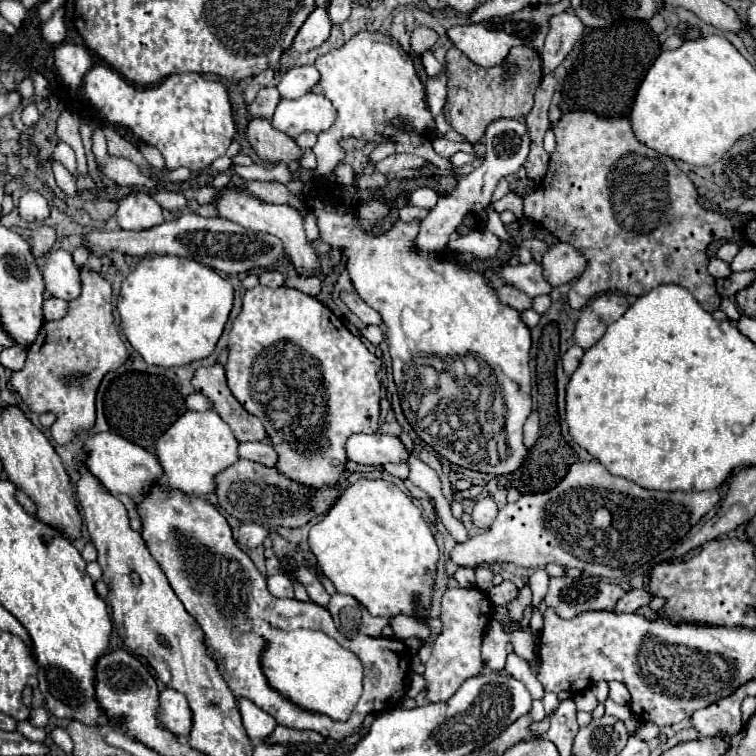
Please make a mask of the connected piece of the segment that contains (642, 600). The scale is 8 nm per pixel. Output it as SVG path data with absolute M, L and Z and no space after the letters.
M634 589L628 591L616 605L614 605L614 613L636 613L640 607L648 605L652 601L652 595L646 589Z

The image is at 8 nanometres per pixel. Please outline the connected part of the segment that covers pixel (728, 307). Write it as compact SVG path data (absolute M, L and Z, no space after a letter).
M724 297L724 299L722 299L720 309L728 315L728 319L738 319L738 317L742 315L742 313L740 313L740 309L736 307L736 303L734 303L734 299L732 299L732 297Z

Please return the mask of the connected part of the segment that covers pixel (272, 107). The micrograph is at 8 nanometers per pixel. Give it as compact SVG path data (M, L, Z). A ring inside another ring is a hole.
M264 87L264 89L258 91L256 99L250 103L248 111L254 117L266 117L266 119L270 119L274 115L278 103L280 103L278 89L276 87Z

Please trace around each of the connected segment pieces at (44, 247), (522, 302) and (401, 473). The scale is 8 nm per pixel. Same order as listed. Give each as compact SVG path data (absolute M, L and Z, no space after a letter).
M40 225L36 229L22 229L22 227L12 227L12 229L20 233L24 239L28 239L28 243L32 245L32 253L36 253L36 257L48 253L56 243L56 231L50 225Z
M502 285L496 289L500 301L504 301L506 305L514 307L516 311L526 311L532 309L532 297L528 297L524 291L512 287L512 285Z
M402 461L402 463L388 463L384 465L384 469L392 475L392 477L398 477L398 479L406 479L408 477L408 465Z

